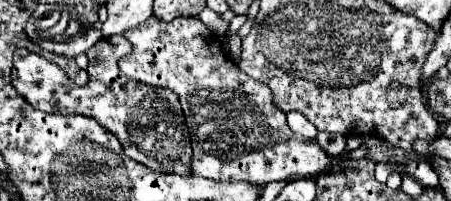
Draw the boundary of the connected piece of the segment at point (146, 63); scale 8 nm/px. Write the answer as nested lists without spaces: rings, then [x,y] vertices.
[[[151,16],[143,24],[125,30],[123,36],[133,46],[133,52],[119,60],[123,74],[151,86],[167,86],[181,100],[193,148],[191,174],[217,182],[243,180],[251,184],[267,184],[275,178],[287,180],[293,176],[315,176],[333,166],[333,156],[329,156],[315,140],[305,140],[287,126],[285,112],[273,104],[271,90],[265,84],[243,74],[237,64],[225,54],[221,38],[213,34],[197,16],[175,18],[173,22],[163,22]]]

